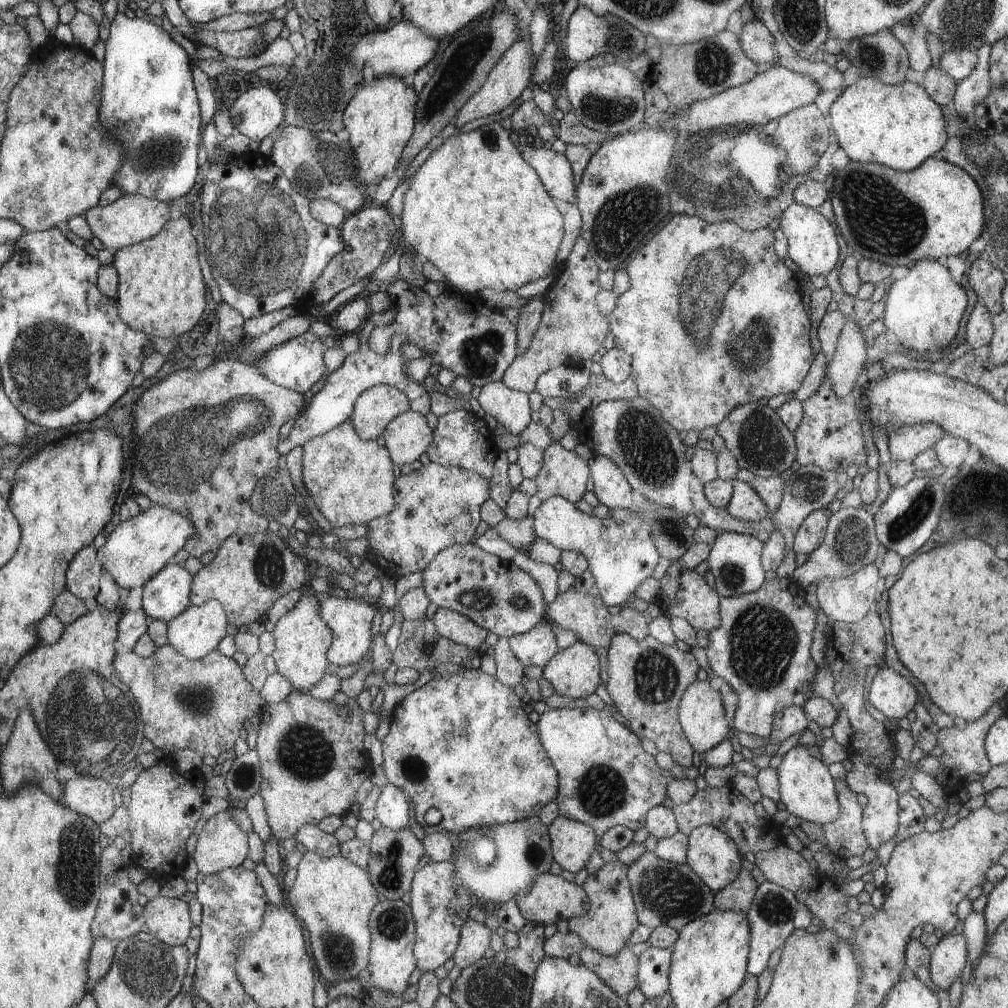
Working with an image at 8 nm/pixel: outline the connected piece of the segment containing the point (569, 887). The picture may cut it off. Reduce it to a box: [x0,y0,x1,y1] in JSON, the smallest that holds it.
[514,874,589,926]

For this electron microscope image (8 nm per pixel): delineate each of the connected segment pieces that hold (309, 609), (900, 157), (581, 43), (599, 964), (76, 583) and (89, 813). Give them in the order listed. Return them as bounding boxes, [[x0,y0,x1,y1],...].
[[271,594,334,694],[828,77,947,171],[558,6,646,63],[579,944,640,995],[66,546,104,601],[61,775,116,824]]

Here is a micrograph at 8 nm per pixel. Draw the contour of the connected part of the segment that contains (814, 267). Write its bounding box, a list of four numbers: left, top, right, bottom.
[780,202,840,278]

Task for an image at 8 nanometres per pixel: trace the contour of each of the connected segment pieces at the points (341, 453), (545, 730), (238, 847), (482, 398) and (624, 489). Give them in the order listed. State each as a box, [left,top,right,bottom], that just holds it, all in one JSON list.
[[302,421,396,527],[536,703,675,835],[191,810,248,875],[477,380,530,434],[589,454,633,509]]

